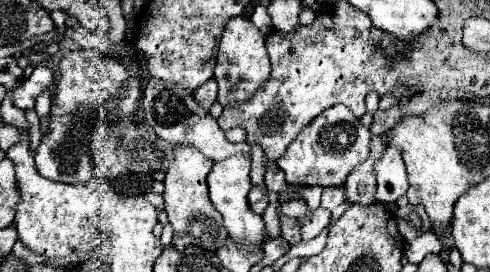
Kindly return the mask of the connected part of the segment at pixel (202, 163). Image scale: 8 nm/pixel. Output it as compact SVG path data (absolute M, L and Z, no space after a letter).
M176 145L174 151L174 161L170 163L166 171L166 191L164 191L164 211L168 213L168 219L174 229L174 239L172 245L176 249L184 249L188 245L202 247L206 251L216 251L220 249L226 239L228 231L222 223L222 215L212 207L208 199L208 187L206 187L206 175L212 167L212 161L204 157L200 151L188 145Z

